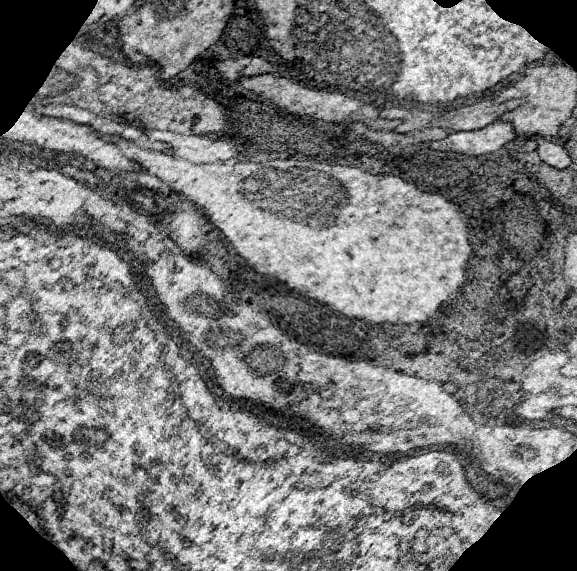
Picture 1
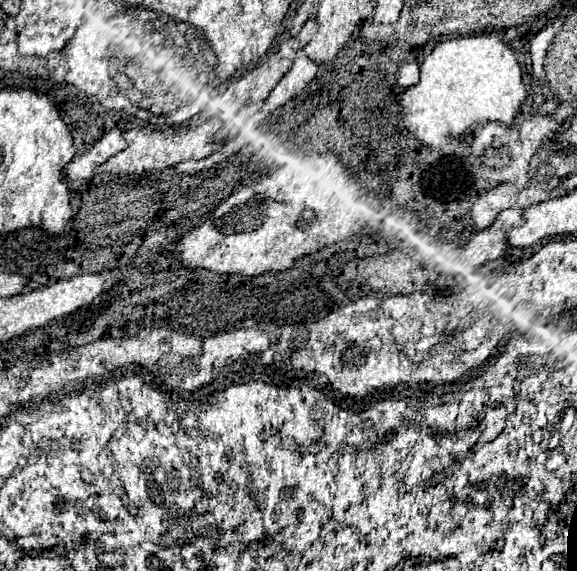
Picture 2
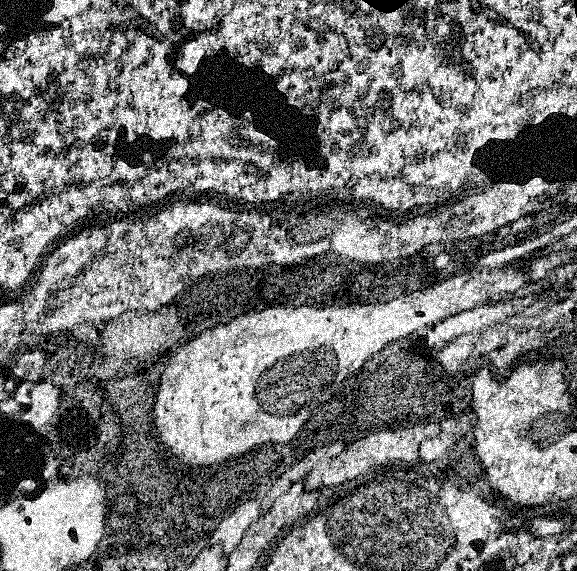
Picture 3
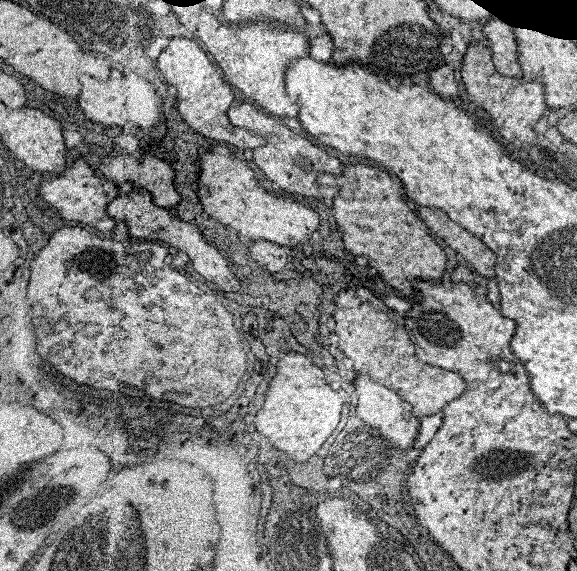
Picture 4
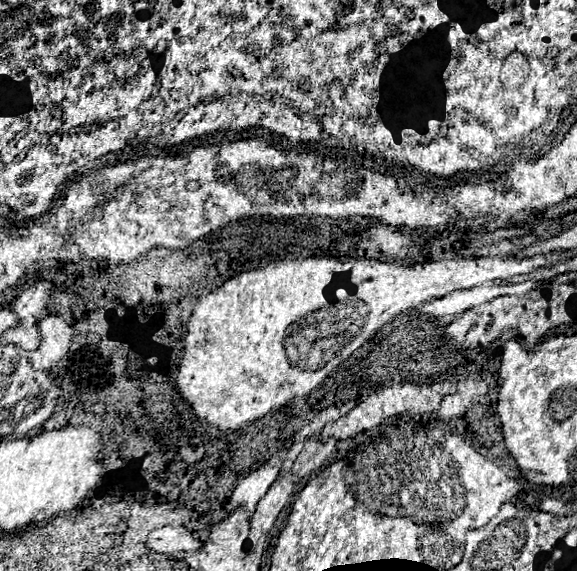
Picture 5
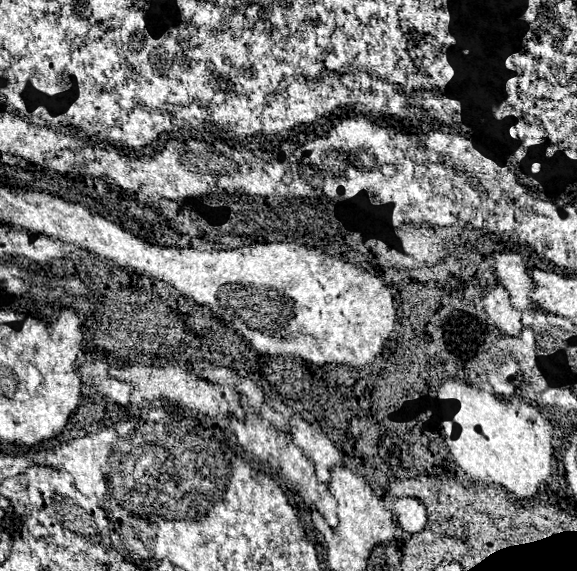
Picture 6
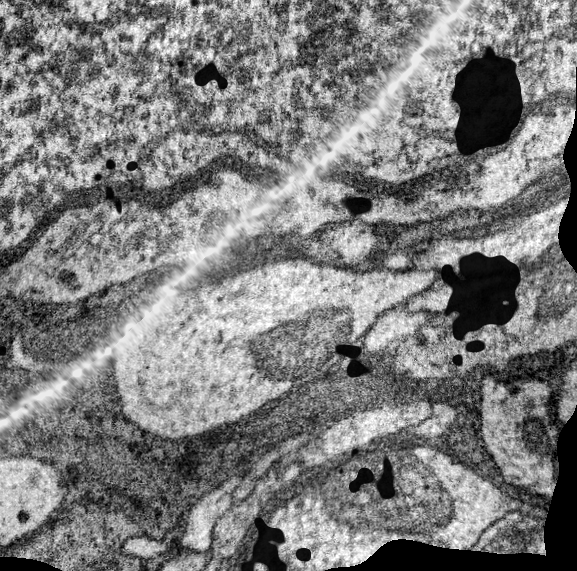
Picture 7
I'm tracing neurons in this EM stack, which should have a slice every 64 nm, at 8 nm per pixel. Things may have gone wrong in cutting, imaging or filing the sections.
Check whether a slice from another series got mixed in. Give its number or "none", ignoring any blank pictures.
4

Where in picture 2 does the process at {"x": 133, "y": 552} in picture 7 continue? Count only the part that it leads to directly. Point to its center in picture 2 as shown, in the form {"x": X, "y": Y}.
{"x": 388, "y": 6}

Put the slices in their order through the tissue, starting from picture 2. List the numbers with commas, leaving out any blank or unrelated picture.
2, 6, 3, 5, 1, 7

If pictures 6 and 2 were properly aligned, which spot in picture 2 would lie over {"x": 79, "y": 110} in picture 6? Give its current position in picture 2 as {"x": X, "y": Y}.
{"x": 83, "y": 411}

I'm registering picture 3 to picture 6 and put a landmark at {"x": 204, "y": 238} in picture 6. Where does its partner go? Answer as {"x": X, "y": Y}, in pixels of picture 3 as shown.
{"x": 346, "y": 299}

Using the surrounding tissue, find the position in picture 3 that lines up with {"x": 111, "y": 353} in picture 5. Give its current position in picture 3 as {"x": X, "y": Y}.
{"x": 87, "y": 414}

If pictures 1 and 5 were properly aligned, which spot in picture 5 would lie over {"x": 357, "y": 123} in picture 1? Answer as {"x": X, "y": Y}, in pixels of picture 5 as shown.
{"x": 335, "y": 423}

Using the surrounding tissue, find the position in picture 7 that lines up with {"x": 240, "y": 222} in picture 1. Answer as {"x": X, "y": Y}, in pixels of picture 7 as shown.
{"x": 320, "y": 285}

